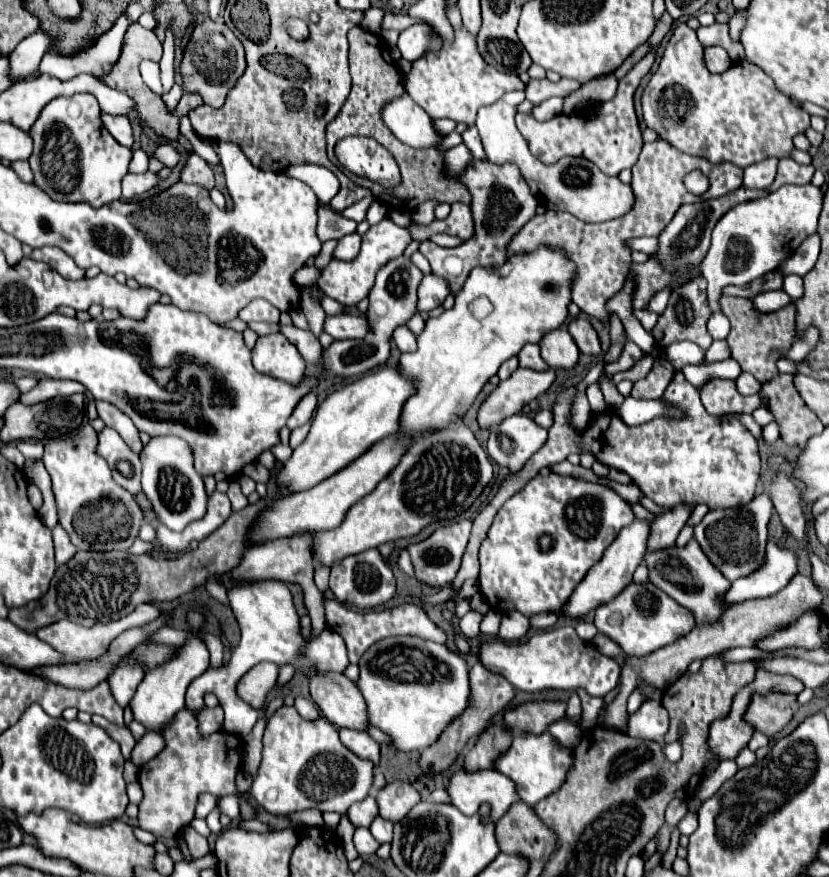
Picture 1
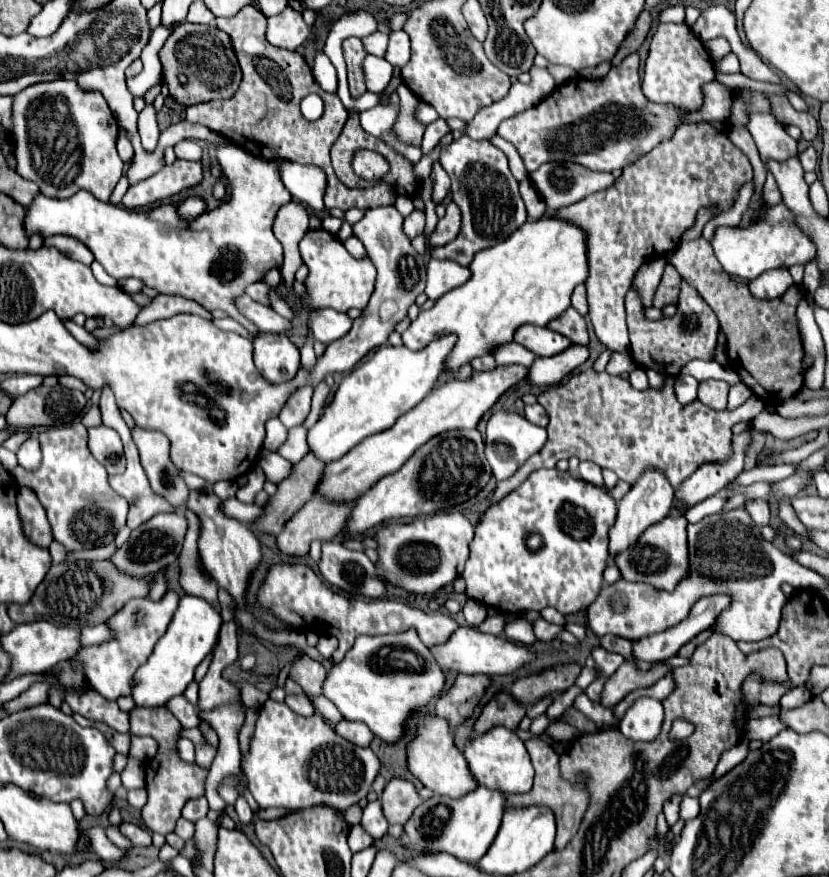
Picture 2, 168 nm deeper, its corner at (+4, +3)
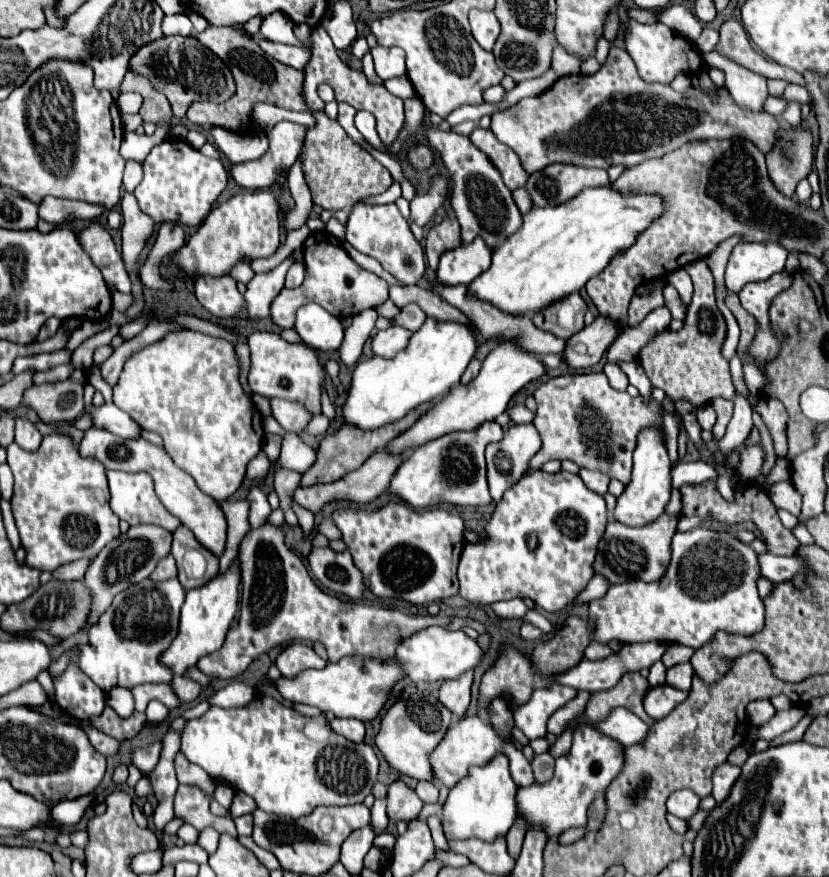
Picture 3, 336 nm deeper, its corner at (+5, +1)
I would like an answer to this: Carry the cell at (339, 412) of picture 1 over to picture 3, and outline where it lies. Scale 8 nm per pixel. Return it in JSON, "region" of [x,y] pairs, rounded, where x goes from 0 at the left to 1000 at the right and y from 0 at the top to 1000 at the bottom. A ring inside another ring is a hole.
{"region":[[[516,361],[487,400],[478,403],[473,409],[449,405],[429,416],[420,453],[413,462],[415,482],[441,491],[458,489],[461,485],[483,480],[504,462],[528,457],[528,453],[538,450],[545,439],[555,437],[574,396],[574,382],[567,373],[552,368],[528,368]]]}

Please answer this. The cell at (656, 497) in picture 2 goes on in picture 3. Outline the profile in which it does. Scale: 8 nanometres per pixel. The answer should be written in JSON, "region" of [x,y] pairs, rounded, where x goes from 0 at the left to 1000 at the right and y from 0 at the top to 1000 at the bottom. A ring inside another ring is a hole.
{"region":[[[779,489],[770,498],[770,507],[765,514],[765,535],[762,546],[753,555],[753,562],[745,567],[741,592],[750,594],[760,601],[777,601],[789,596],[801,583],[811,564],[811,530],[803,517],[803,507],[791,489]]]}

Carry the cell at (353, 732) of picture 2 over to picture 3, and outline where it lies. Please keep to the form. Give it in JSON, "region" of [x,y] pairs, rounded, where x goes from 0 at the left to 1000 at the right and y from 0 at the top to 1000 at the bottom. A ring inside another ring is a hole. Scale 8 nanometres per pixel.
{"region":[[[403,820],[398,822],[403,836],[420,840],[427,847],[437,847],[439,845],[439,824],[432,820]]]}

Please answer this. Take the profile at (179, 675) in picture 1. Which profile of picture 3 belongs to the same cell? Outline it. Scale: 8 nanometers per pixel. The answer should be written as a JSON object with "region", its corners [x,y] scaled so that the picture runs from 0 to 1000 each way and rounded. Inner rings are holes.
{"region":[[[282,640],[275,653],[263,656],[261,660],[239,672],[224,674],[224,685],[217,699],[215,724],[210,726],[205,738],[193,747],[193,756],[200,758],[210,770],[224,770],[229,761],[236,761],[236,756],[244,749],[258,745],[268,735],[287,697],[287,667],[290,667],[290,647],[287,640]]]}

